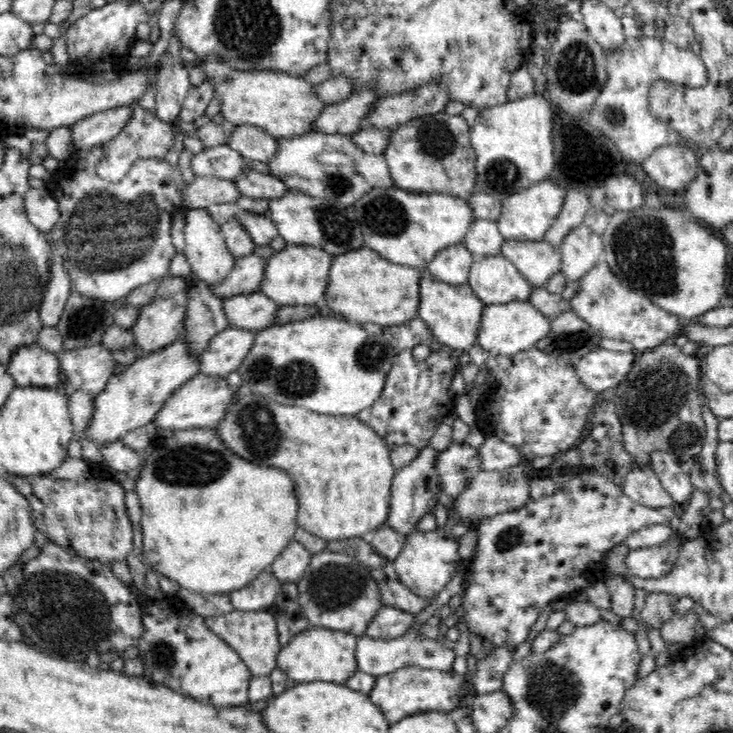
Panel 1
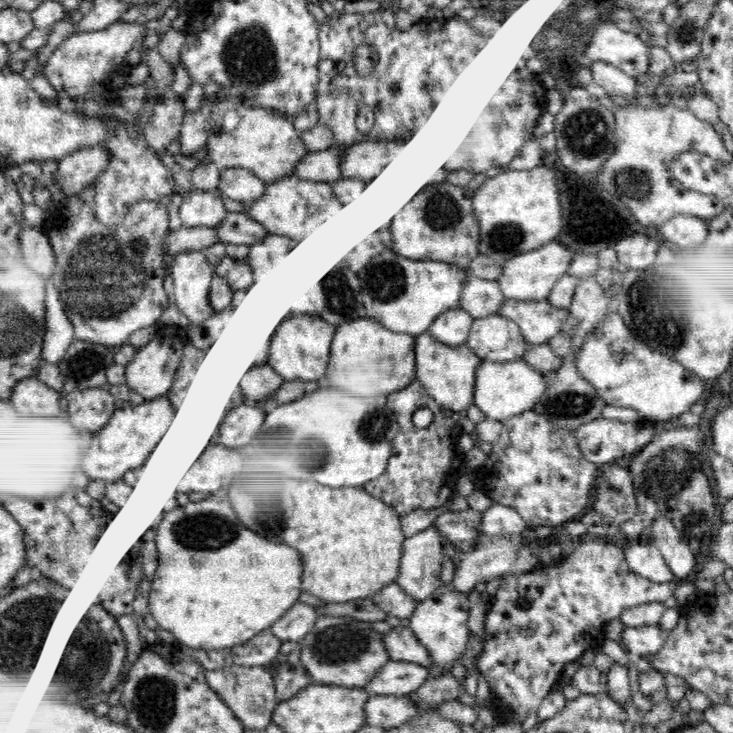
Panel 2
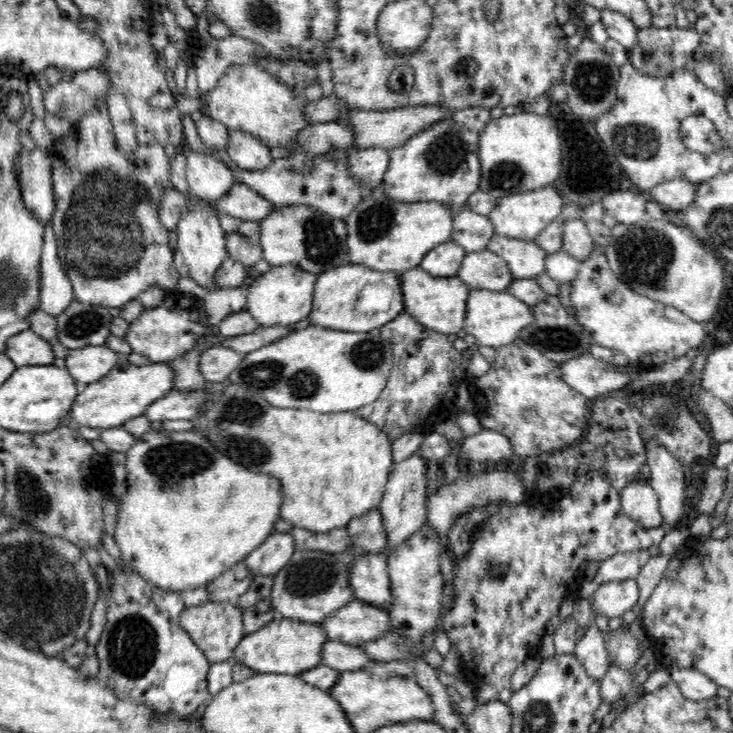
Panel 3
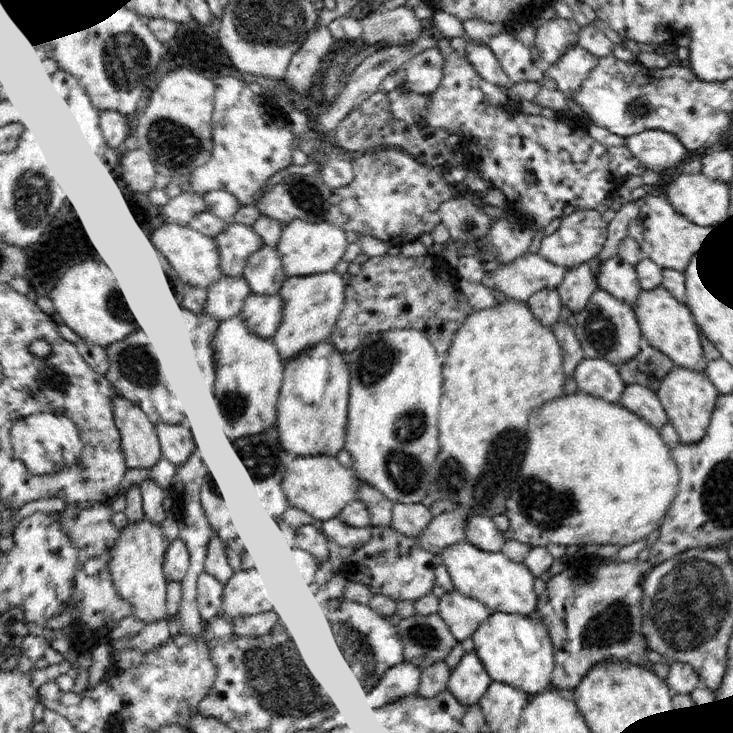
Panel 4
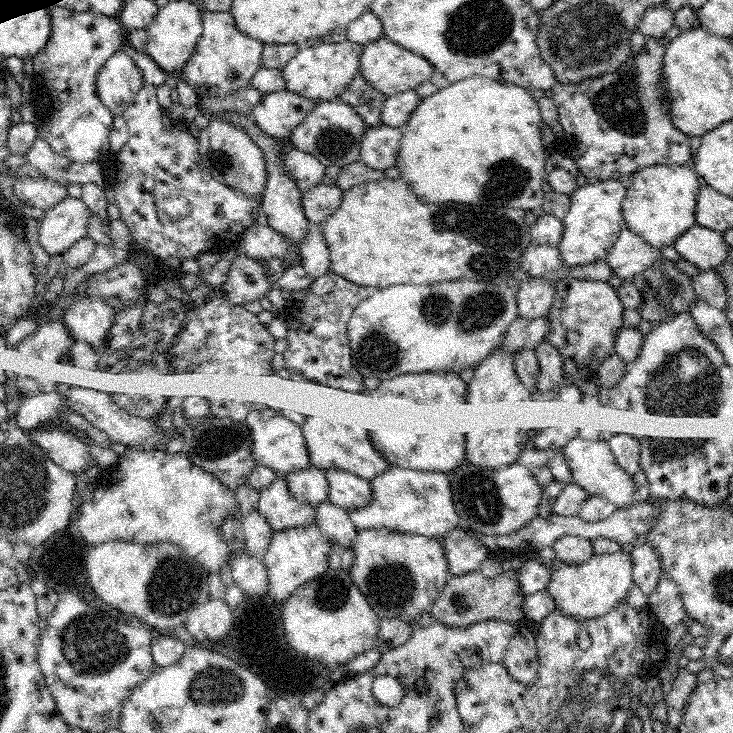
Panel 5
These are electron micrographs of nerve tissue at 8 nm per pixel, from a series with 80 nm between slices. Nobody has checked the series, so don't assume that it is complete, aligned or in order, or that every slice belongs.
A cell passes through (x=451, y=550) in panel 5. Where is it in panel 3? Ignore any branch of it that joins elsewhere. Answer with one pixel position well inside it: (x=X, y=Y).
(x=371, y=166)

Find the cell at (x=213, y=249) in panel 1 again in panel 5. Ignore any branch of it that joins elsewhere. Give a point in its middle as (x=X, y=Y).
(x=592, y=466)

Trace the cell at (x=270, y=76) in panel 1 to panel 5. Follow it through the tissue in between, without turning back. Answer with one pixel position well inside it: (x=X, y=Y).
(x=600, y=583)

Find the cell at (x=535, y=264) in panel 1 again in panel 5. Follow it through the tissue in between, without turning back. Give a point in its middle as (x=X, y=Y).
(x=282, y=511)

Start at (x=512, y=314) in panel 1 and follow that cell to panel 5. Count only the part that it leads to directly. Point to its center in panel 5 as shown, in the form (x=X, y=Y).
(x=279, y=443)

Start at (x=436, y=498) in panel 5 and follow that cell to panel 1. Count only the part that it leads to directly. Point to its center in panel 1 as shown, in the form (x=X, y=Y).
(x=406, y=228)

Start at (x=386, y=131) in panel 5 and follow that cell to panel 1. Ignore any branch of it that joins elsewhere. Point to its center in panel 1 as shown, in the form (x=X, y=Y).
(x=296, y=560)

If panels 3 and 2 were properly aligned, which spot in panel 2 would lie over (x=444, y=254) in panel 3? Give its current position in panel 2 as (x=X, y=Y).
(x=449, y=319)

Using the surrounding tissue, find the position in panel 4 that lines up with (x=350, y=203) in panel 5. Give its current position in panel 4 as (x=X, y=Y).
(x=540, y=345)

